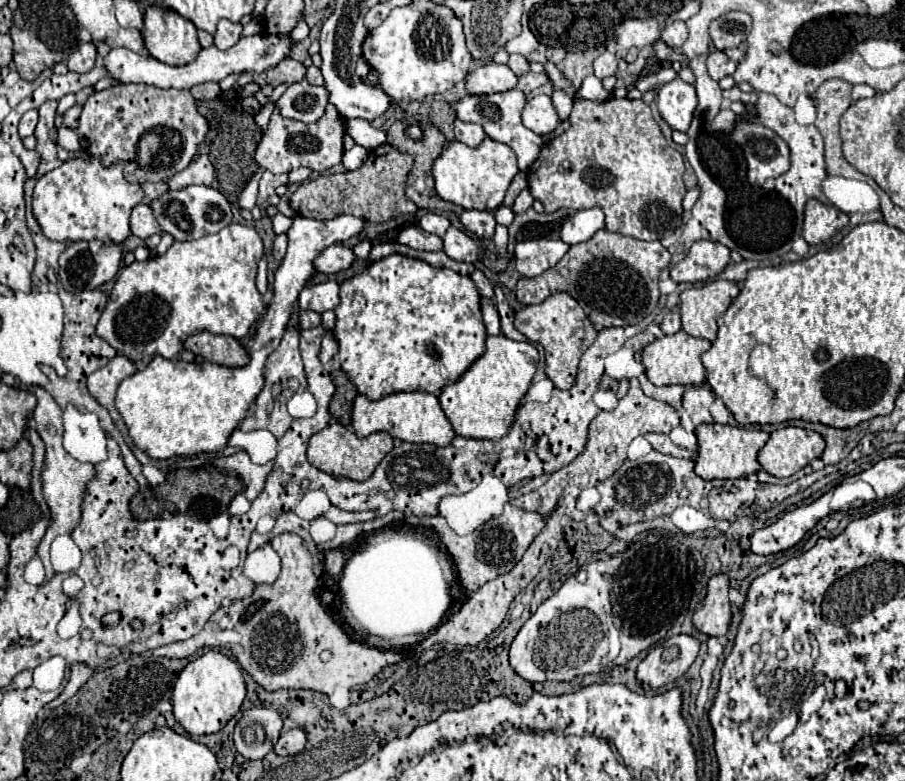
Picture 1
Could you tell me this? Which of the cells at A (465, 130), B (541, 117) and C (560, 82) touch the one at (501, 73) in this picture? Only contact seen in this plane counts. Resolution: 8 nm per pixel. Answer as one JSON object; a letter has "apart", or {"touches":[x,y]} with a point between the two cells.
{"A":"apart","B":"apart","C":"apart"}

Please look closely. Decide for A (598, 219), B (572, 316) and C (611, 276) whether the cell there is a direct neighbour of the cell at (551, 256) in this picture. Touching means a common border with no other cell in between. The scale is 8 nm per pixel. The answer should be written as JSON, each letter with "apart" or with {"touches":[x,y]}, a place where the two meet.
{"A":{"touches":[564,241]},"B":"apart","C":{"touches":[549,268]}}

